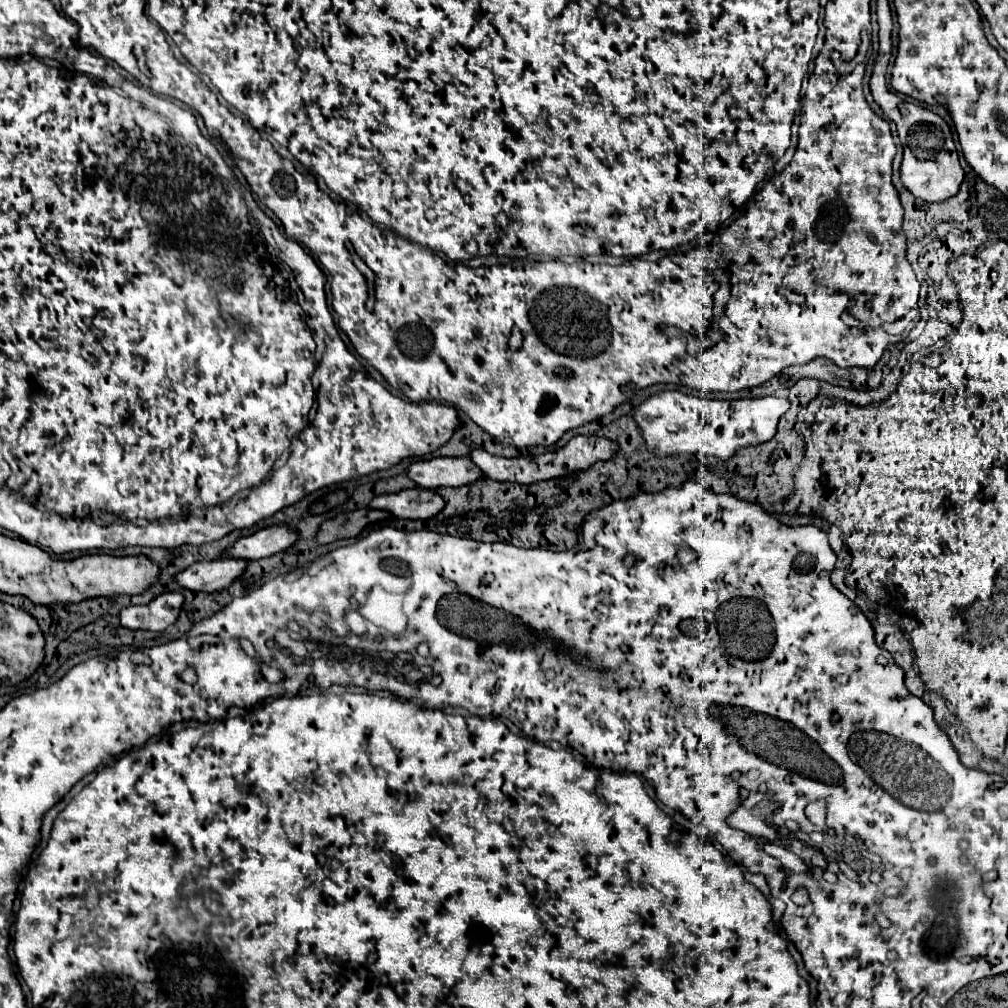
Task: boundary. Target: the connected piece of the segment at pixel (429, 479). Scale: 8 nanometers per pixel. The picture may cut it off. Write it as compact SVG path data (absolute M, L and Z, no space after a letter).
M433 458L413 462L409 478L423 488L439 486L463 486L483 478L483 472L471 462L471 458Z

